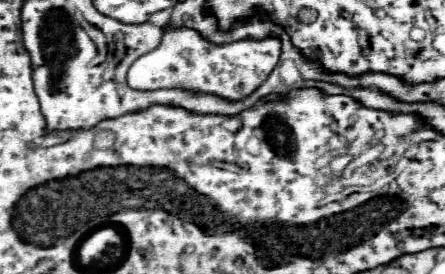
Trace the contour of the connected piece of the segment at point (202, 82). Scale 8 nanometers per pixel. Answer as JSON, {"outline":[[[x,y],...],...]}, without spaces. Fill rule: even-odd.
{"outline":[[[170,27],[164,31],[162,43],[152,53],[146,53],[132,63],[128,71],[128,85],[140,91],[182,87],[198,93],[214,93],[228,101],[238,101],[248,97],[270,75],[280,59],[280,47],[282,43],[276,35],[216,45],[204,41],[196,29]],[[194,51],[200,55],[194,55]]]}

